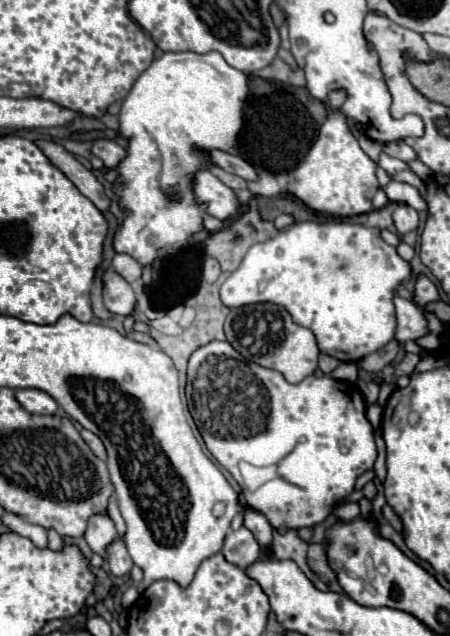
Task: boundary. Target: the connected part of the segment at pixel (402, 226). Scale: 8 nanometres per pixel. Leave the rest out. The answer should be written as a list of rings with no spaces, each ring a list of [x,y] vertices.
[[[401,203],[395,213],[393,213],[393,221],[395,221],[395,227],[399,231],[399,235],[405,235],[409,231],[415,231],[417,225],[419,225],[419,215],[413,207]]]

